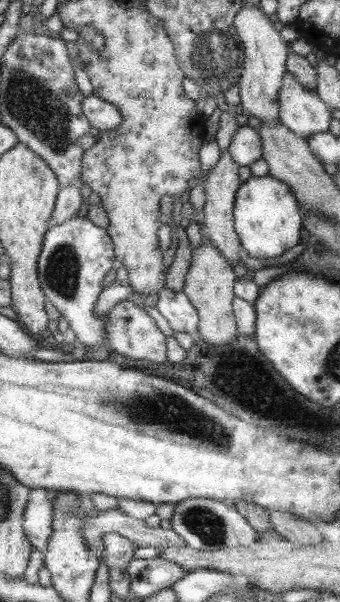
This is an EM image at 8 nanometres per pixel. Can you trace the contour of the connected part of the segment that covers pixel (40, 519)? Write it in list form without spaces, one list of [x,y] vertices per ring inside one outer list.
[[[44,488],[32,489],[30,503],[26,508],[26,535],[32,546],[43,552],[48,551],[49,539],[54,533],[56,519],[56,503],[54,492]]]

